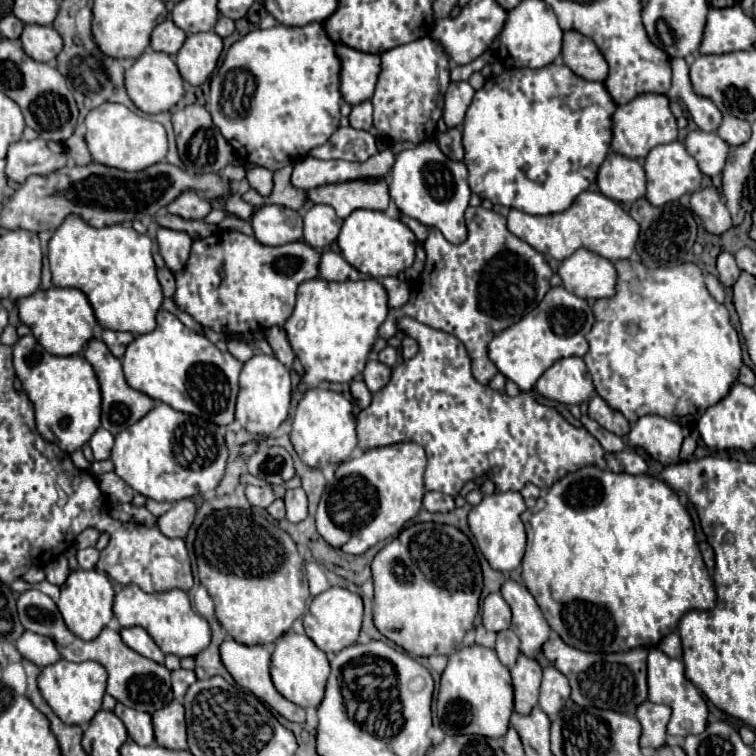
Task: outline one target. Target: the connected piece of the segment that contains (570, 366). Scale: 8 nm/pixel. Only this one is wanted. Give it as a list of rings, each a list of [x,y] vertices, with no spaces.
[[[566,357],[556,361],[536,381],[536,391],[564,405],[580,405],[590,399],[594,385],[582,357]]]

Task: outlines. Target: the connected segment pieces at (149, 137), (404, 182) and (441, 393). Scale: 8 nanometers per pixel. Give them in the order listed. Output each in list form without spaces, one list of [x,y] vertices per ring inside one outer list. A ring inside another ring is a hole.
[[[104,103],[92,109],[86,117],[86,145],[96,163],[114,167],[114,169],[146,169],[156,161],[164,161],[168,151],[166,131],[160,123],[136,115],[120,103]]]
[[[424,141],[414,149],[398,153],[396,163],[390,169],[388,187],[392,201],[404,215],[420,221],[426,227],[438,229],[450,243],[464,243],[468,237],[464,211],[470,201],[466,177],[468,169],[462,161],[448,159],[434,141]]]
[[[402,317],[398,327],[418,341],[420,351],[416,357],[392,367],[388,385],[384,385],[378,393],[372,393],[372,403],[360,411],[356,427],[358,447],[362,451],[400,441],[414,441],[422,445],[428,455],[424,477],[426,491],[440,491],[450,497],[460,495],[462,487],[476,477],[492,481],[496,491],[504,493],[508,489],[520,491],[528,483],[534,483],[536,487],[550,487],[560,477],[588,465],[606,469],[606,451],[600,447],[600,443],[584,427],[572,427],[554,407],[538,403],[534,391],[522,391],[518,397],[508,397],[490,389],[488,385],[478,383],[472,377],[470,357],[460,339],[450,333],[430,329],[412,317]]]

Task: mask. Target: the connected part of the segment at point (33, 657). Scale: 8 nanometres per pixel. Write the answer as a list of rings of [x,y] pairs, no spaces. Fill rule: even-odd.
[[[24,631],[22,637],[18,639],[16,647],[24,659],[32,661],[38,667],[46,667],[46,665],[60,661],[60,651],[58,651],[56,643],[50,637],[44,637],[38,633]]]

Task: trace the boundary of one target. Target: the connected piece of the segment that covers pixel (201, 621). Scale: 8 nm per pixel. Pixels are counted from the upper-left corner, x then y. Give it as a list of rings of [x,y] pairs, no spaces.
[[[126,585],[120,593],[116,593],[114,615],[120,627],[144,627],[164,653],[172,653],[180,659],[198,655],[210,643],[208,621],[192,609],[190,597],[182,589],[172,589],[168,593],[144,593],[136,585]]]

